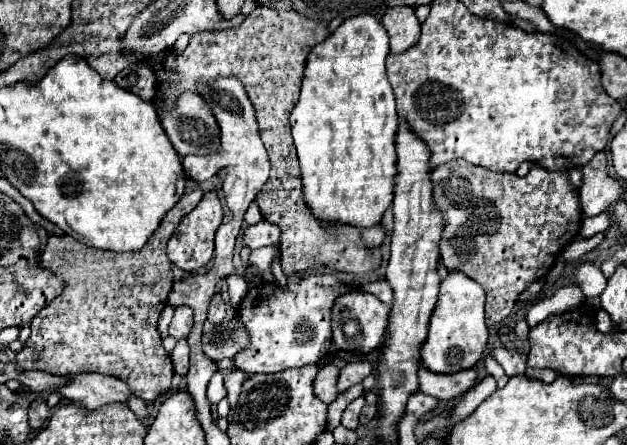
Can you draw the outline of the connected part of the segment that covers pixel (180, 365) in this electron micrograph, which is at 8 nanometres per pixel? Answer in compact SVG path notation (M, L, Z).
M186 339L178 340L175 350L171 352L171 358L173 358L173 368L177 374L185 374L187 368L189 368L189 354L190 347Z

